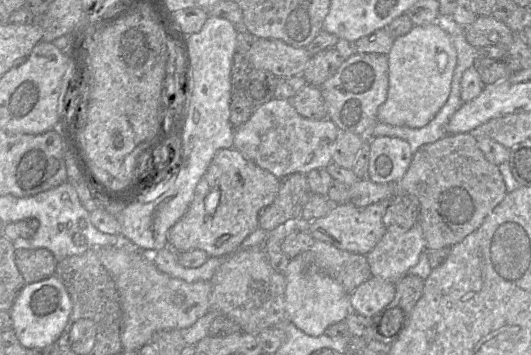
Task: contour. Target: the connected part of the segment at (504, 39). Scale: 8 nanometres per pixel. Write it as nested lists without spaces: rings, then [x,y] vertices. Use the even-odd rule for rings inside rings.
[[[478,16],[473,23],[463,28],[468,43],[475,48],[510,46],[513,43],[514,32],[505,22],[493,16]]]

